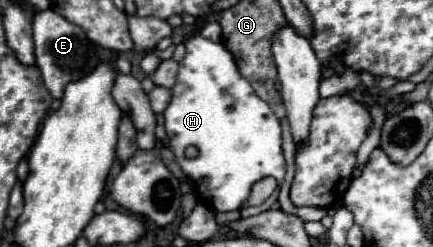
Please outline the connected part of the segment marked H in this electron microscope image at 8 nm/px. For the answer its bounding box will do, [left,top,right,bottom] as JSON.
[163,35,285,217]

